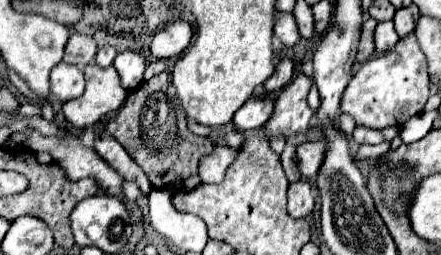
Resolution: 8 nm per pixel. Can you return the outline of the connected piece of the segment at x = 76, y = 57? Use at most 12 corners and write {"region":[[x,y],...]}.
{"region":[[72,33],[62,61],[84,69],[96,55],[96,41]]}

